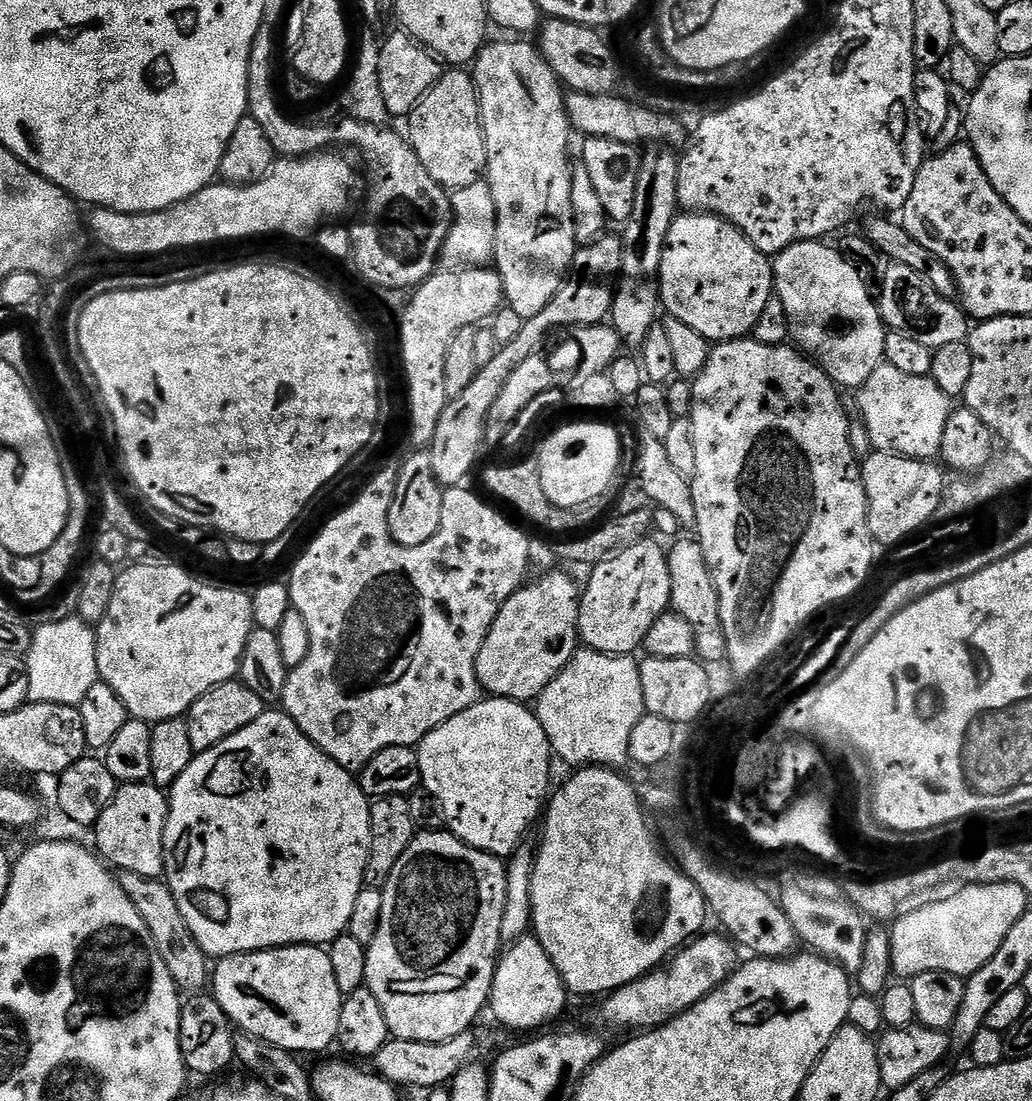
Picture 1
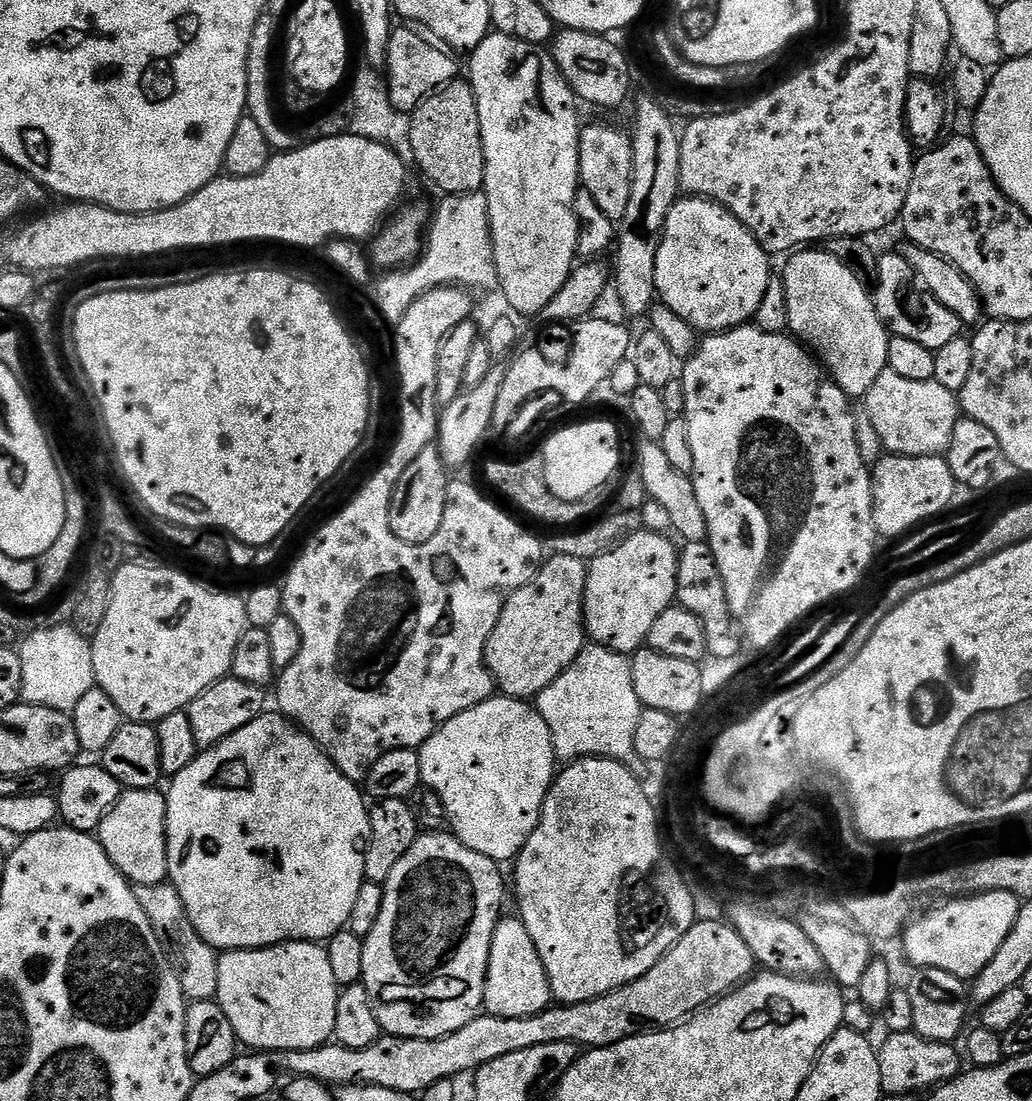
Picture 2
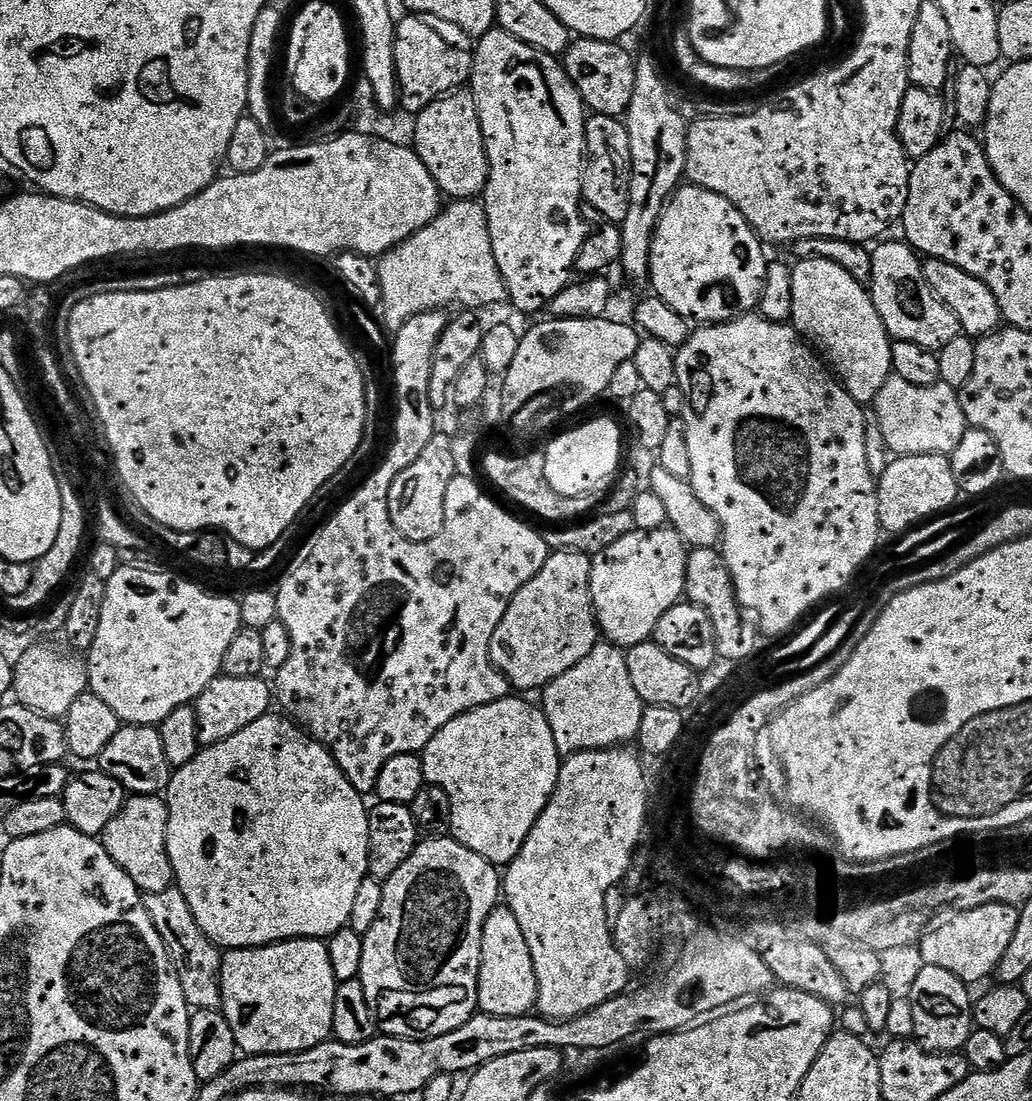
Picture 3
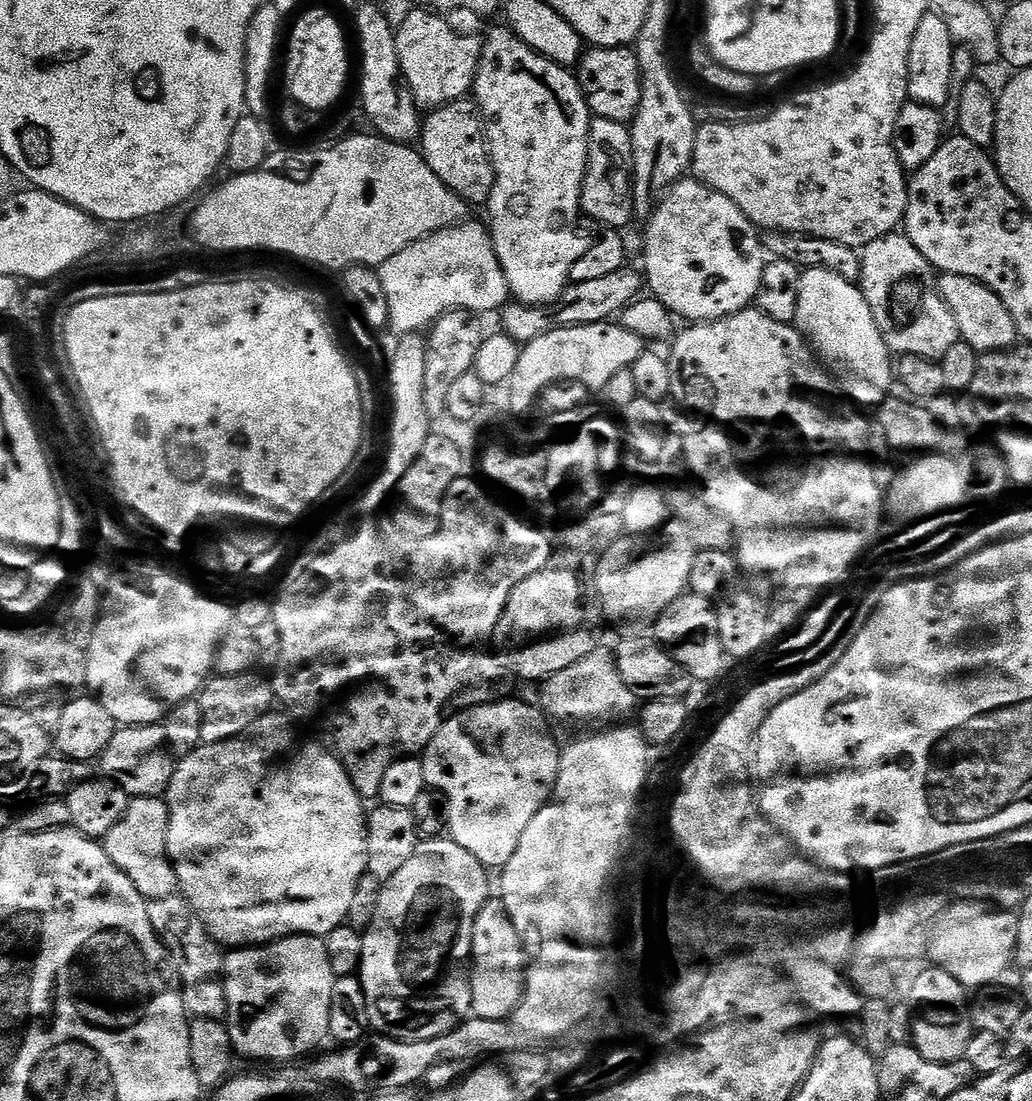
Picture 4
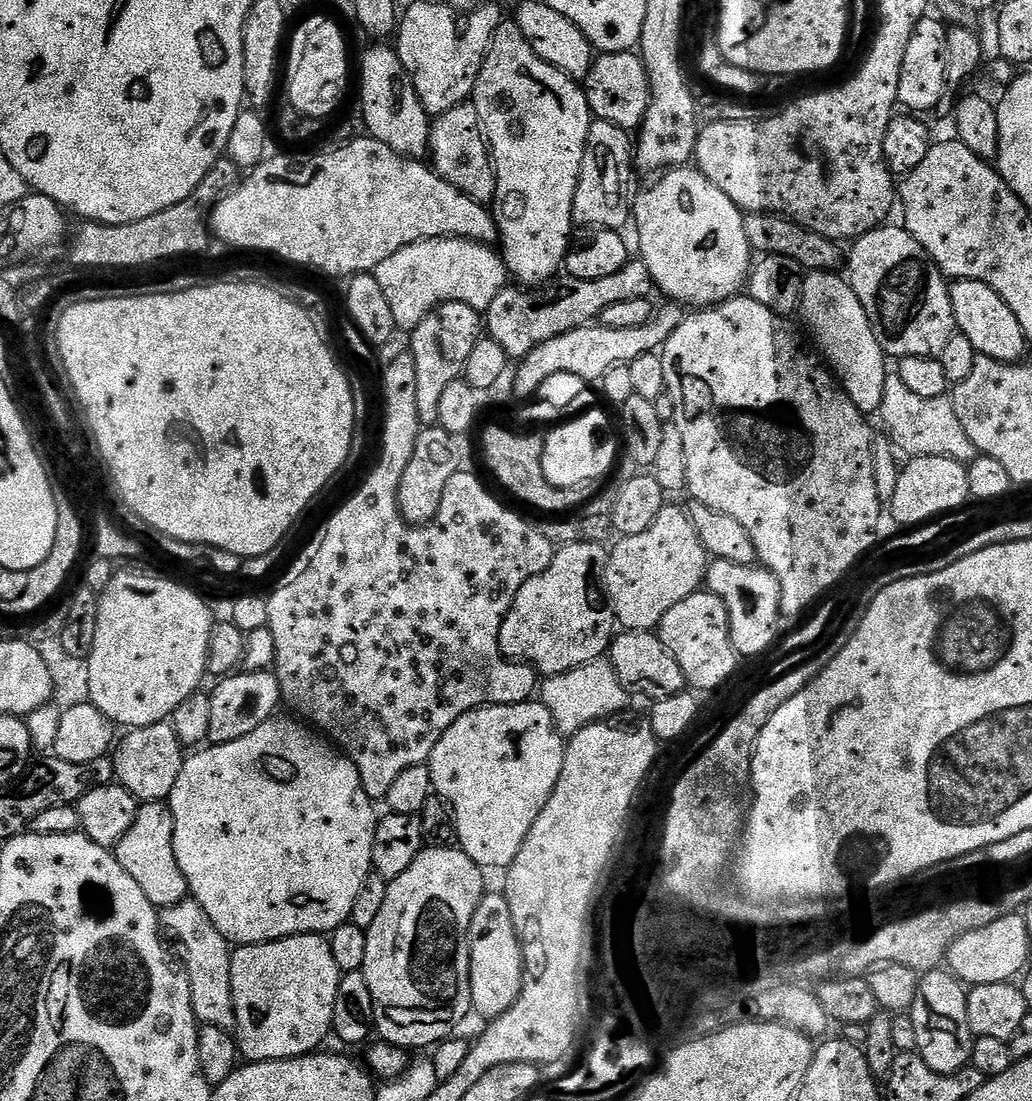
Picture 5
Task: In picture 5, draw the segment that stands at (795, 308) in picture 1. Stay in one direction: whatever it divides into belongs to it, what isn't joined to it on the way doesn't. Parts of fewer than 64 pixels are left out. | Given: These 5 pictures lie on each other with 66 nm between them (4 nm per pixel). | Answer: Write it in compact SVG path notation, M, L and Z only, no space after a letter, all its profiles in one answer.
M832 270L809 271L804 278L798 312L804 315L813 338L824 347L823 359L834 369L834 375L850 402L854 402L862 413L876 414L884 401L884 383L890 378L890 372L884 369L886 357L878 338L874 338L874 330L870 326L870 318L866 318L866 310L862 310L862 302L858 302L847 279L836 274Z

